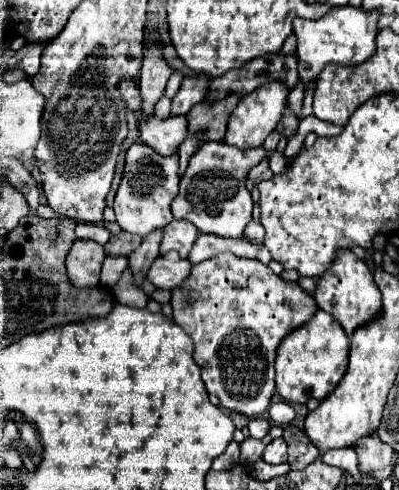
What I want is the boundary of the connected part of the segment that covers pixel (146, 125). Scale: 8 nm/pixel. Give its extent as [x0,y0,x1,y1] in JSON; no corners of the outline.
[139,118,187,156]

